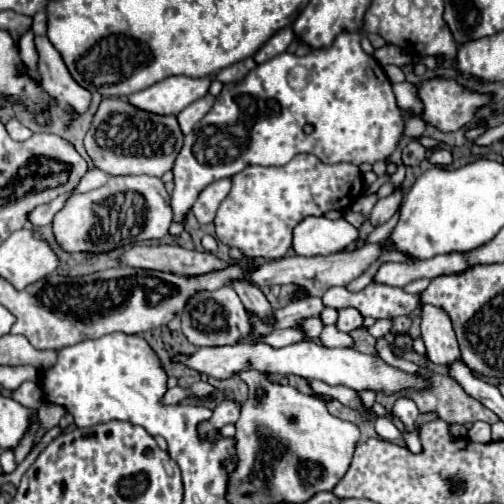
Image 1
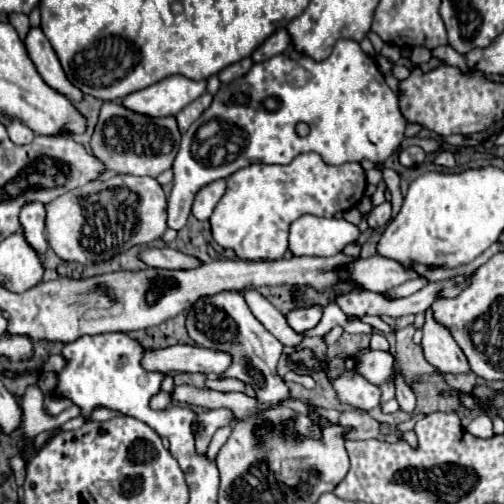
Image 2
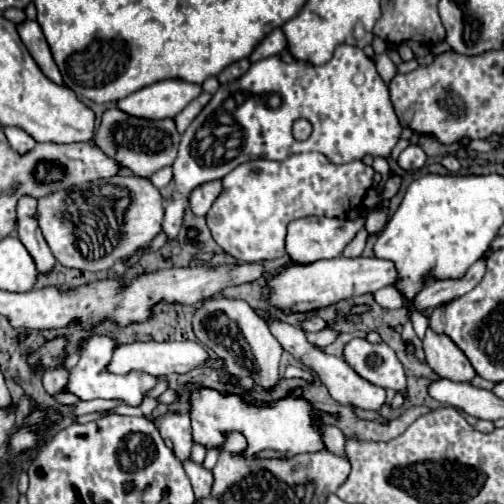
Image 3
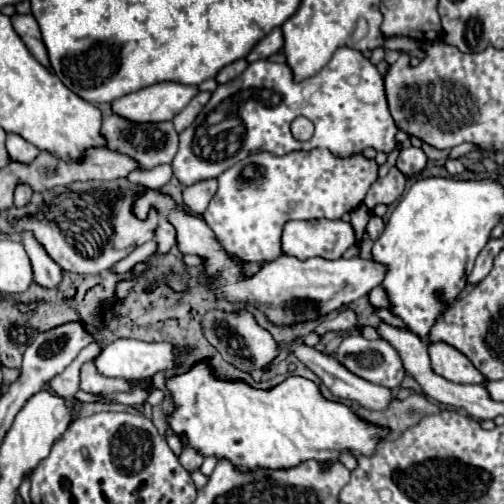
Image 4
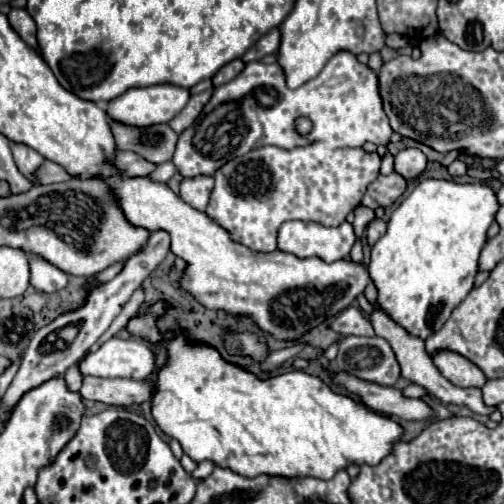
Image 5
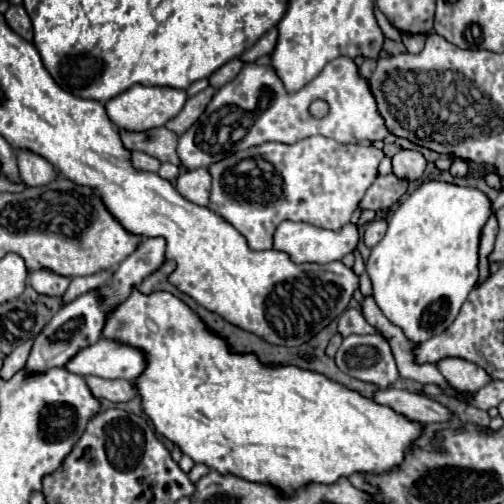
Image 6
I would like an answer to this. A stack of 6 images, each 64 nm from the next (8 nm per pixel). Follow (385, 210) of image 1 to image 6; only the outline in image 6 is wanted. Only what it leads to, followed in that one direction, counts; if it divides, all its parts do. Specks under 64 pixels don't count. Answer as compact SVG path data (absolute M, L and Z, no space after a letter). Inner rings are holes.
M374 220L366 226L366 232L364 232L364 242L366 246L376 246L382 238L384 238L384 232L386 232L386 222L384 220Z

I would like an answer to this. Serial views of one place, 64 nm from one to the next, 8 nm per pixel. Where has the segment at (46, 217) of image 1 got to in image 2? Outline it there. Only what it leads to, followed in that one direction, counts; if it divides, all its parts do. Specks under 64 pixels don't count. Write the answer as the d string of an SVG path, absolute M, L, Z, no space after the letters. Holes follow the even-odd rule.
M28 202L20 210L20 224L26 242L38 252L40 258L46 256L48 242L44 238L44 206L40 202Z

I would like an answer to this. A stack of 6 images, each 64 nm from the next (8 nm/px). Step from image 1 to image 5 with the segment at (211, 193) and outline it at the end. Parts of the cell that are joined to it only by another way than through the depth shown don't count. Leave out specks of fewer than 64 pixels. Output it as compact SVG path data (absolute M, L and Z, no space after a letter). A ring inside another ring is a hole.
M194 176L194 178L184 178L180 182L180 198L194 206L196 210L206 210L210 192L214 188L214 178L212 176Z

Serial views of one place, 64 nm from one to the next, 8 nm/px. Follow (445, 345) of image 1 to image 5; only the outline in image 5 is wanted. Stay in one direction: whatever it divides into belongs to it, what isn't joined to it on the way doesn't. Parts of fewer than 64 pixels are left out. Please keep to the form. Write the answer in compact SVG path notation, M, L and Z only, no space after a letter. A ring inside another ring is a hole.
M438 352L434 358L436 368L444 378L460 388L482 388L486 384L484 372L456 352Z

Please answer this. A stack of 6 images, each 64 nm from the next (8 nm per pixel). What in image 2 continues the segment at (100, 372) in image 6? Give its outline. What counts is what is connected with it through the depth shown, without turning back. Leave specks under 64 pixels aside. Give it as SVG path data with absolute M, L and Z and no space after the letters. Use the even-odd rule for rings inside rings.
M176 344L166 348L144 348L142 366L148 372L204 372L220 374L230 366L230 356L226 352L214 352L202 346Z

